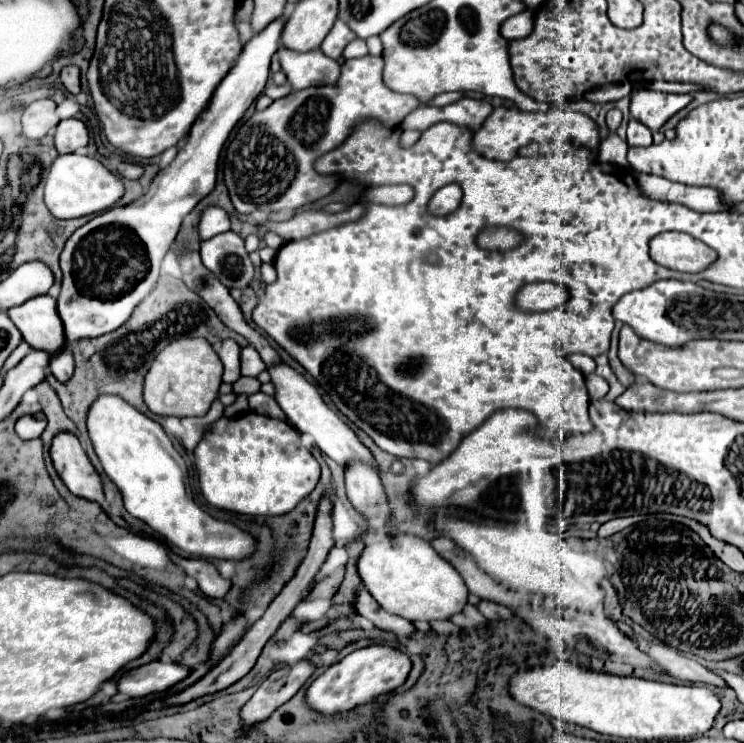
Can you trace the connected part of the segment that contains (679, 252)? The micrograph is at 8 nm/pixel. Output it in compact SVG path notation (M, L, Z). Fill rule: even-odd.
M660 232L650 240L650 258L672 270L697 273L716 260L716 252L684 232Z

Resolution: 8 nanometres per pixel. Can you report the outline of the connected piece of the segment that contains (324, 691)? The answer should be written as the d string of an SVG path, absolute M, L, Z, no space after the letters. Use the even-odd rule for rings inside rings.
M390 646L360 648L348 654L346 658L342 658L340 662L332 664L326 672L316 676L312 682L308 682L304 702L310 710L324 716L354 710L356 706L370 704L374 698L400 688L406 682L410 666L412 666L410 658L396 648L390 648Z

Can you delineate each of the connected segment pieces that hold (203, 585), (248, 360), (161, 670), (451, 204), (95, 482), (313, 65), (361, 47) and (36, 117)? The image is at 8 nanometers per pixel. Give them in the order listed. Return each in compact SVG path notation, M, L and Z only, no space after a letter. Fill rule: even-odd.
M192 560L192 568L186 568L186 572L198 582L200 590L208 598L224 598L232 588L232 582L222 578L214 564L208 560Z
M254 346L242 348L242 376L258 376L262 370L266 370L266 364L262 362L256 348Z
M150 662L136 670L126 672L118 682L119 702L130 698L144 698L154 692L166 692L166 688L174 688L174 684L182 682L190 670L182 664L170 664L170 662Z
M446 184L430 198L428 212L434 216L448 216L462 202L462 188L458 184Z
M60 432L58 436L54 436L50 456L56 472L72 494L94 500L108 510L108 502L102 494L100 476L94 472L94 466L90 464L80 440L74 434Z
M280 46L278 58L294 90L302 90L308 86L334 84L340 76L338 62L330 60L322 50L294 52L290 48Z
M354 40L352 44L348 44L346 46L346 50L344 50L344 56L346 58L360 58L360 56L364 56L364 54L368 54L368 48L366 48L366 42L364 40Z
M50 98L32 102L22 116L24 136L32 140L40 140L46 134L50 134L58 126L60 118L56 116L56 102Z

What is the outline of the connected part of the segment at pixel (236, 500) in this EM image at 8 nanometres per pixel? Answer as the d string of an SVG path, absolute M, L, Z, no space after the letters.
M256 412L236 418L222 416L210 424L194 448L194 462L206 502L214 508L248 516L290 512L320 480L320 464L308 448L300 446L300 434L286 422Z

